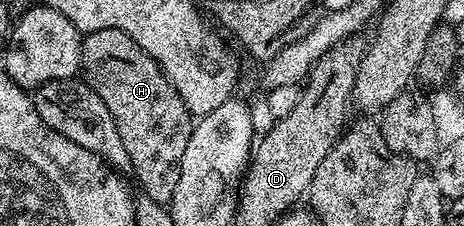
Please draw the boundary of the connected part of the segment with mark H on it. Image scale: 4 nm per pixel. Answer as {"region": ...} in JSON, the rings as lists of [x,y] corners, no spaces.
{"region":[[[94,30],[83,35],[80,43],[80,70],[83,81],[106,104],[121,137],[122,146],[130,157],[130,170],[134,172],[143,197],[160,205],[171,203],[181,176],[182,155],[192,135],[192,115],[177,92],[156,63],[138,43],[121,30]]]}

